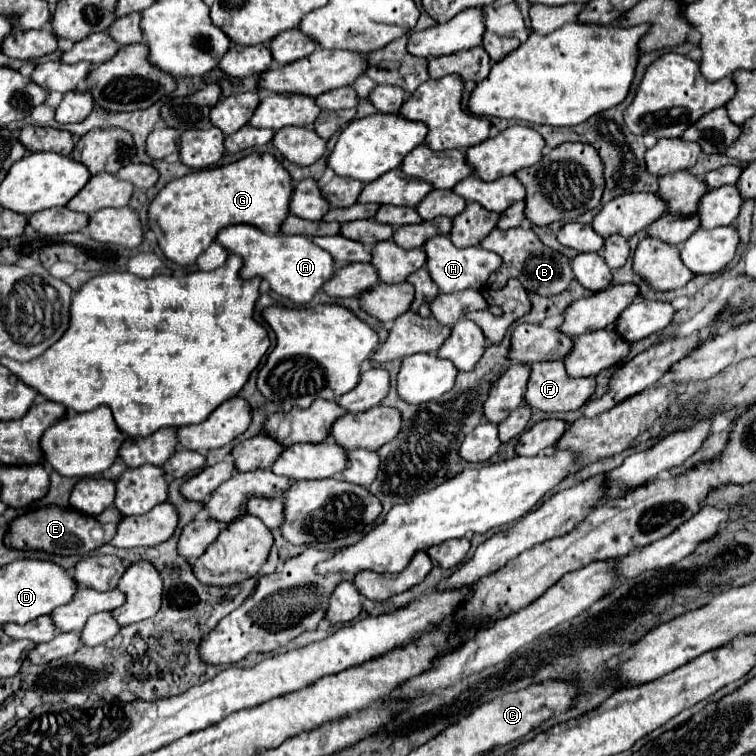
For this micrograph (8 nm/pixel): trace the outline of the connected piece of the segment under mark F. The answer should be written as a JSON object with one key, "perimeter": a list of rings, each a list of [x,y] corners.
{"perimeter":[[[563,361],[533,363],[525,389],[525,403],[545,413],[573,411],[589,401],[593,389],[595,381],[591,377],[571,379],[565,373]]]}

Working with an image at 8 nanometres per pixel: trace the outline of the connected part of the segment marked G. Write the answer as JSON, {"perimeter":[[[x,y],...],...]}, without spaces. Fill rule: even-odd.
{"perimeter":[[[251,153],[235,163],[191,171],[167,183],[149,205],[149,225],[159,225],[163,235],[157,235],[157,243],[169,261],[191,265],[223,227],[243,223],[277,235],[289,213],[291,195],[291,177],[275,157],[269,153]]]}

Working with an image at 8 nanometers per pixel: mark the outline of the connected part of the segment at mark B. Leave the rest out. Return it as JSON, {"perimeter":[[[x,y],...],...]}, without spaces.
{"perimeter":[[[515,227],[515,229],[507,229],[507,231],[493,229],[481,241],[481,247],[501,255],[501,259],[503,259],[501,271],[495,271],[487,281],[487,285],[491,289],[501,289],[501,287],[505,287],[505,283],[511,277],[517,277],[529,293],[549,297],[549,295],[557,295],[557,293],[565,291],[565,287],[573,281],[569,259],[565,255],[561,255],[559,251],[547,249],[531,229],[523,229],[523,227]]]}

